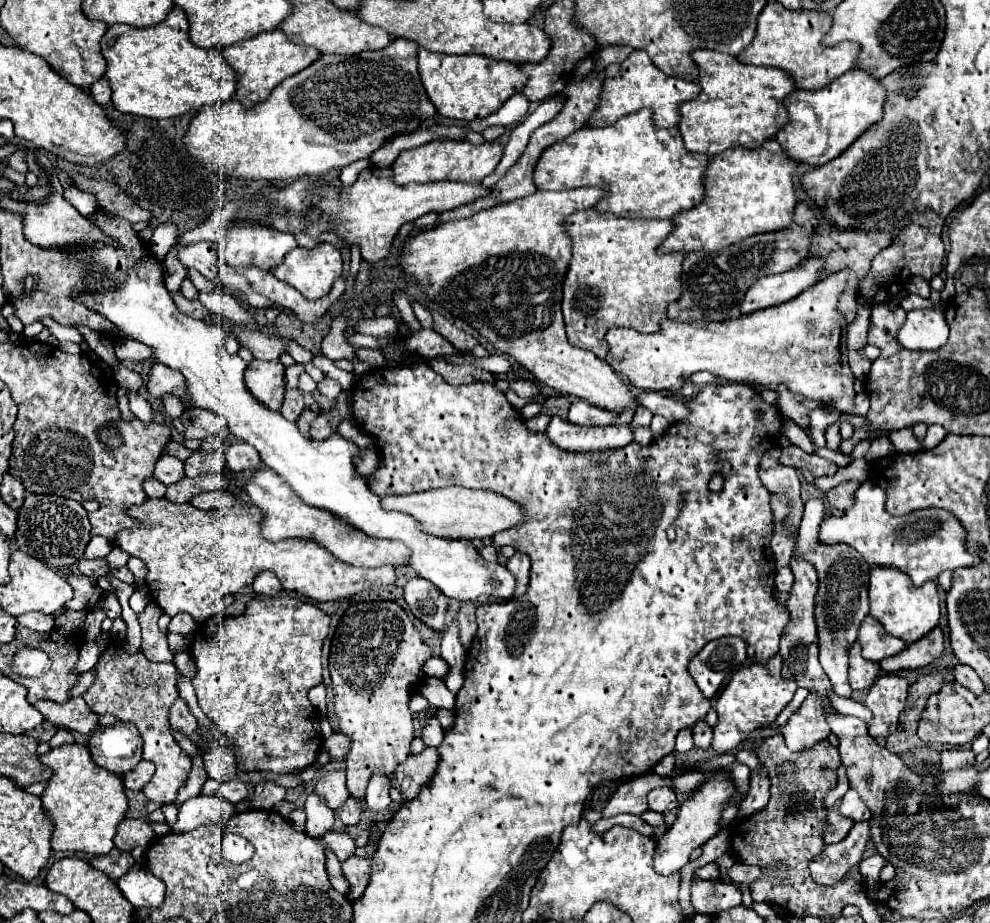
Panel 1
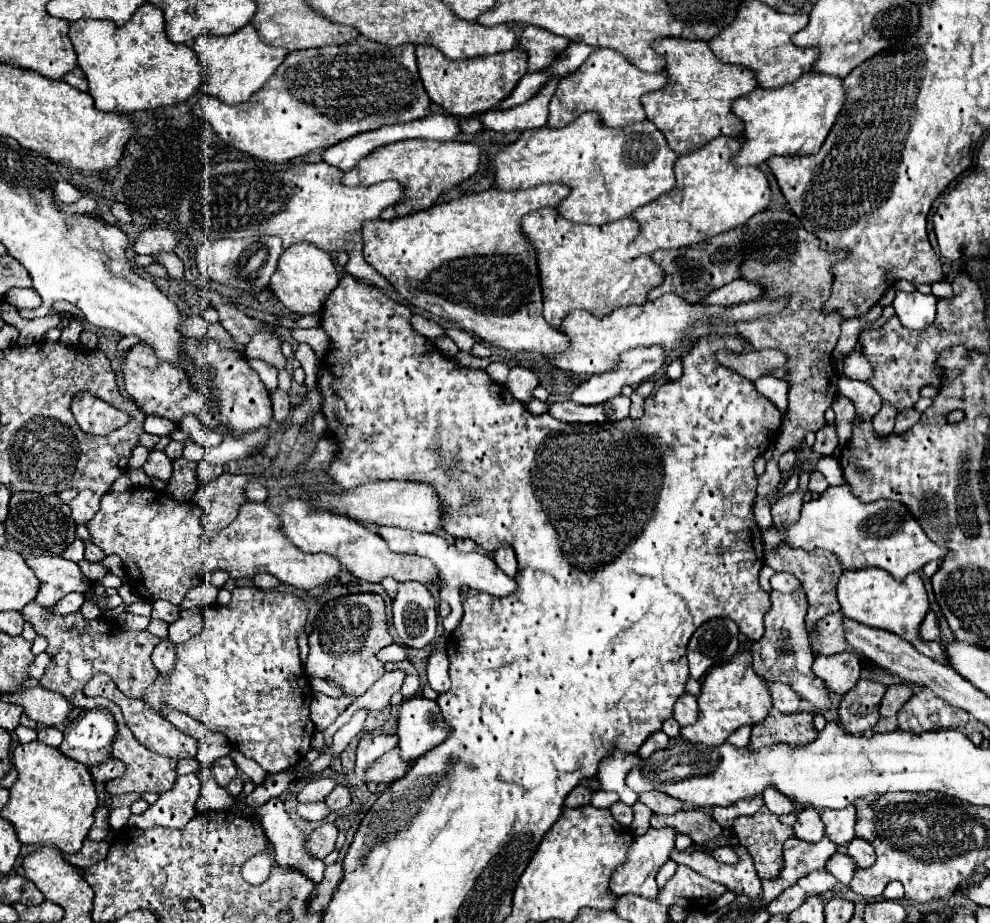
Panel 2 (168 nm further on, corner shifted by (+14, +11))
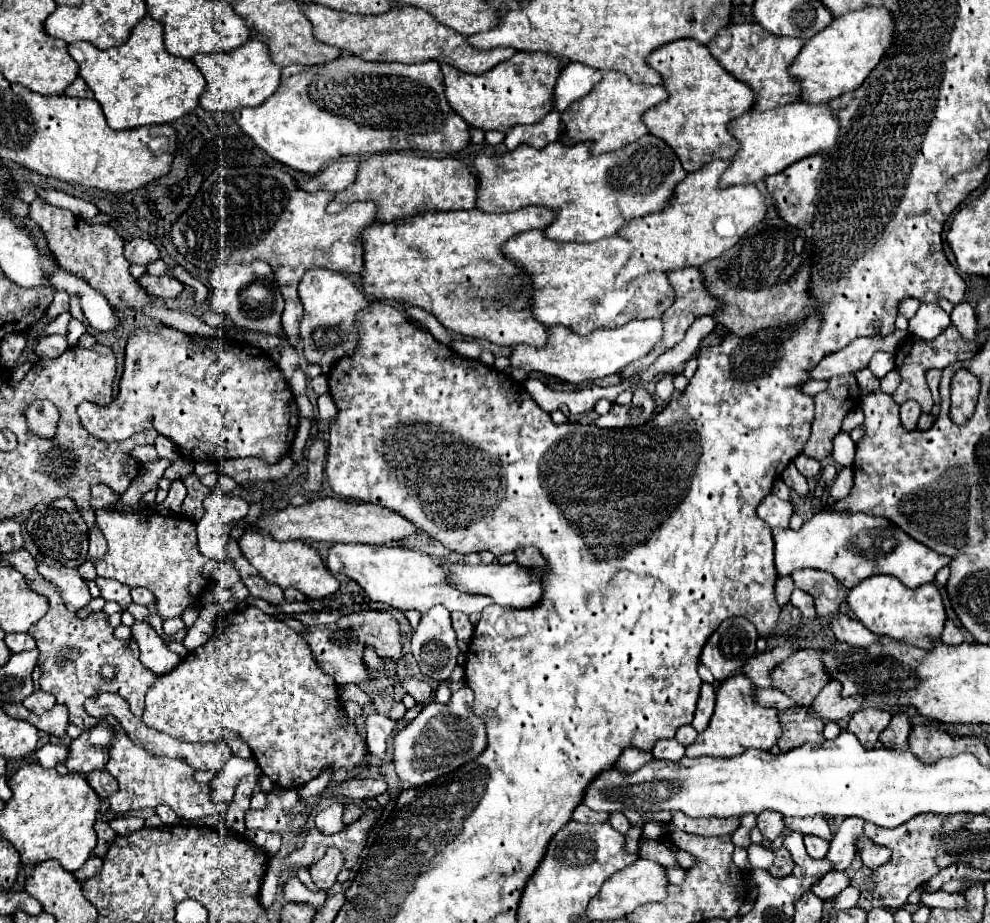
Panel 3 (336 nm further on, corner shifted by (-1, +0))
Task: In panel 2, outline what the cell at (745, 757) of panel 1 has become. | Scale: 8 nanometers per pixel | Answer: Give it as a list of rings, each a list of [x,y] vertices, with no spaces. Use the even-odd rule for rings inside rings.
[[[768,789],[768,791],[764,791],[762,799],[764,799],[768,811],[774,813],[774,815],[788,815],[788,813],[796,813],[798,811],[798,807],[790,799],[784,799],[782,795],[778,795],[778,791]]]

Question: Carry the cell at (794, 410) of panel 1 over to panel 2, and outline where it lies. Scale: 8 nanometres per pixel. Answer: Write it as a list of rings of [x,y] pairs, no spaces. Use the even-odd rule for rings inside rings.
[[[774,175],[768,179],[772,191],[772,203],[750,217],[742,225],[742,263],[740,277],[752,283],[758,283],[768,299],[788,297],[788,303],[782,311],[756,317],[752,321],[738,321],[734,327],[738,335],[748,339],[754,349],[780,349],[790,355],[788,363],[774,371],[774,377],[786,379],[790,383],[788,391],[788,421],[784,421],[780,435],[776,439],[776,455],[790,449],[798,449],[808,431],[820,431],[826,423],[824,411],[832,405],[838,395],[838,373],[832,363],[832,349],[840,335],[840,315],[822,313],[822,305],[830,297],[832,273],[830,267],[844,259],[844,253],[822,251],[818,237],[808,233],[802,223],[792,215],[788,203],[784,201],[780,187]]]

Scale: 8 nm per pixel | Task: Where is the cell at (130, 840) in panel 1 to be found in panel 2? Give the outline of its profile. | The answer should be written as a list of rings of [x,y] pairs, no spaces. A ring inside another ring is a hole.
[[[96,807],[94,809],[94,825],[88,833],[88,839],[92,841],[104,841],[110,833],[110,825],[108,825],[108,809],[106,807]]]

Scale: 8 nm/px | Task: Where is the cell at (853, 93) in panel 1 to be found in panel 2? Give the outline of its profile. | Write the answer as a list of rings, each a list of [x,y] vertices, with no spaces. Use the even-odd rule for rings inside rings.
[[[806,73],[778,89],[754,89],[732,103],[732,113],[744,123],[744,143],[730,161],[736,165],[760,165],[772,155],[812,155],[824,143],[842,105],[842,79],[834,75]]]

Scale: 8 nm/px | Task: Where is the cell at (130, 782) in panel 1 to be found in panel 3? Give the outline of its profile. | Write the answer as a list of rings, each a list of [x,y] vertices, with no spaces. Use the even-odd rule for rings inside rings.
[[[95,770],[95,772],[87,774],[87,782],[101,798],[109,798],[111,794],[115,794],[119,790],[119,784],[115,782],[115,778],[111,774],[107,774],[105,770],[103,772]]]

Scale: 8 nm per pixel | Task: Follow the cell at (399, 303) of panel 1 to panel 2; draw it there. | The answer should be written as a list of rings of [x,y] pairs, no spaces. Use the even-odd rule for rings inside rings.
[[[414,315],[412,317],[412,327],[416,331],[420,331],[424,337],[428,339],[438,339],[438,337],[444,337],[444,329],[440,327],[440,323],[432,321],[432,319],[426,319],[426,317],[420,317],[420,315]]]

